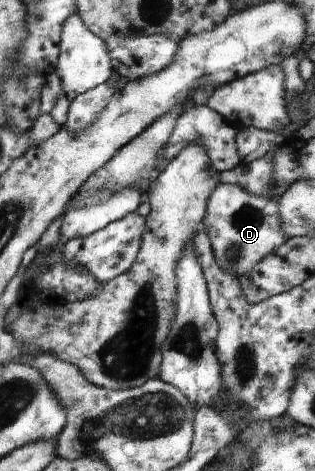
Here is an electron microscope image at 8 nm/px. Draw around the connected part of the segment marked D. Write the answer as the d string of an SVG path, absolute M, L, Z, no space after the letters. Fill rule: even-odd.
M218 183L210 195L201 225L206 227L218 265L238 279L250 273L260 259L270 254L270 251L278 250L289 239L286 233L282 233L276 199L252 195L240 185L232 183Z

